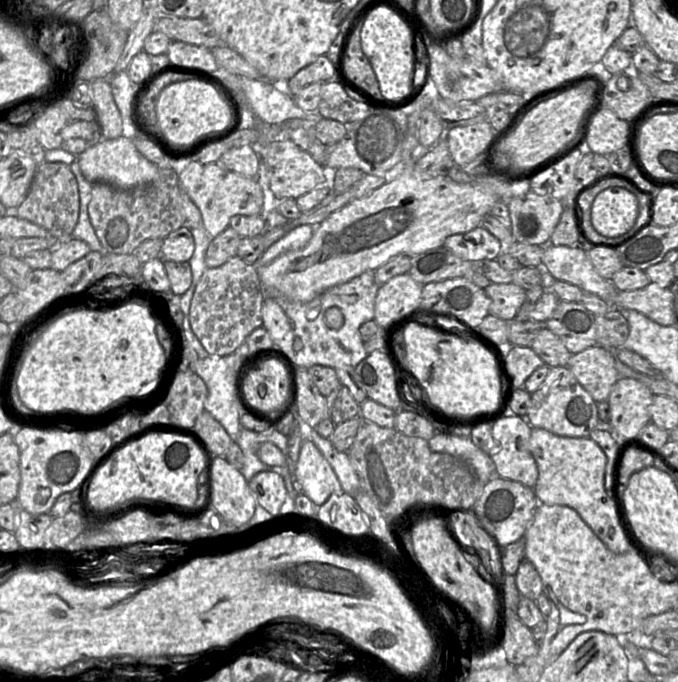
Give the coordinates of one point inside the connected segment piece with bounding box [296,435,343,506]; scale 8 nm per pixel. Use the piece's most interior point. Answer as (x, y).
(319, 481)

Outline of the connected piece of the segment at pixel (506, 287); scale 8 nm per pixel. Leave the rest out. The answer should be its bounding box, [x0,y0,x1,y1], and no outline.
[485,283,526,322]

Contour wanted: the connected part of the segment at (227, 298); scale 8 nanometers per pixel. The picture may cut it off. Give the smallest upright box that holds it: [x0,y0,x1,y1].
[189,256,265,356]

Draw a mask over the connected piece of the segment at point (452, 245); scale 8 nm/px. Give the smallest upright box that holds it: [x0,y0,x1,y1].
[444,225,504,260]

